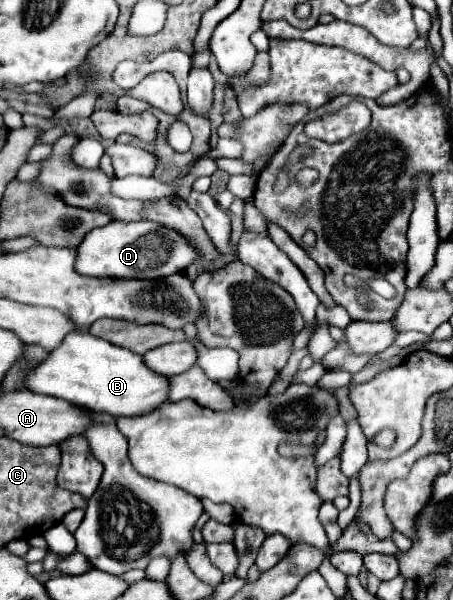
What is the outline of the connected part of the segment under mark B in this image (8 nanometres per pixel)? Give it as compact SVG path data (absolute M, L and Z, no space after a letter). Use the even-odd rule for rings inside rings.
M75 331L65 337L59 349L37 365L25 379L27 389L67 399L73 405L113 417L147 415L169 401L169 379L151 371L143 357L105 339L93 337L87 331Z

